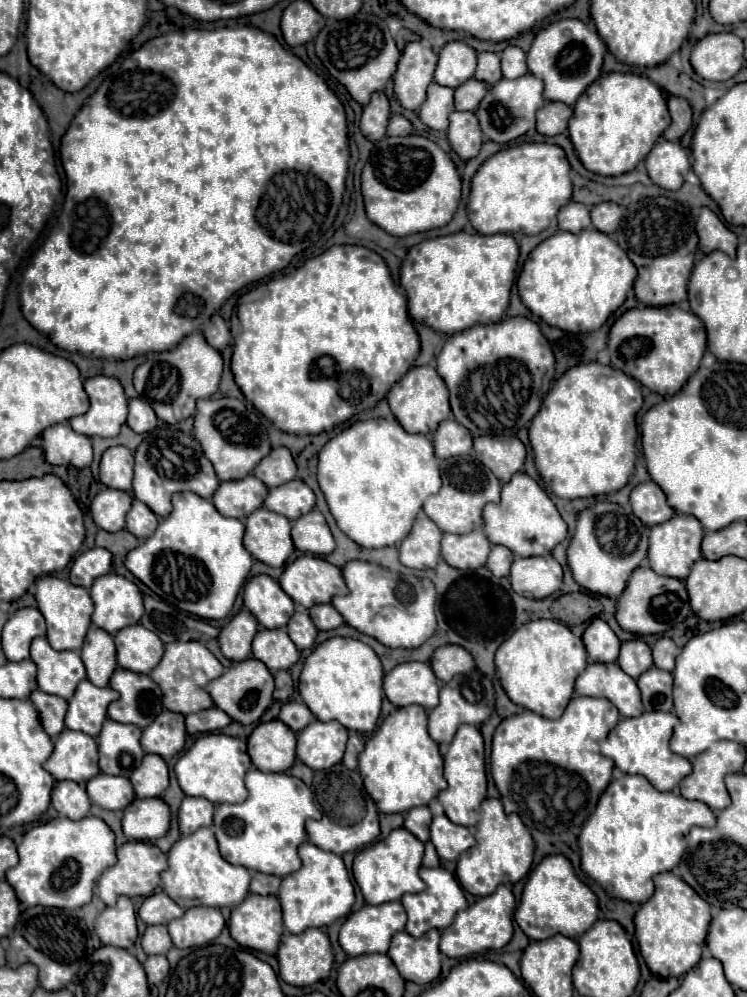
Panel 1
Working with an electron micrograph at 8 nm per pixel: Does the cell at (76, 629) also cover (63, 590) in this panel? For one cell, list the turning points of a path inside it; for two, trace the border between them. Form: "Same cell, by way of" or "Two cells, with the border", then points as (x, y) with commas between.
Same cell, by way of (56, 617)

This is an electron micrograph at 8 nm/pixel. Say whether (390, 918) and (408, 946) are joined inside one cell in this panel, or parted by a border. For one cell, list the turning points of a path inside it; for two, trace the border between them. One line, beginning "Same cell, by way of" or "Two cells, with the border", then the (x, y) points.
Two cells, with the border (387, 954), (387, 951), (389, 950), (391, 944), (391, 939), (394, 937), (394, 934), (398, 933), (399, 931), (405, 930)

